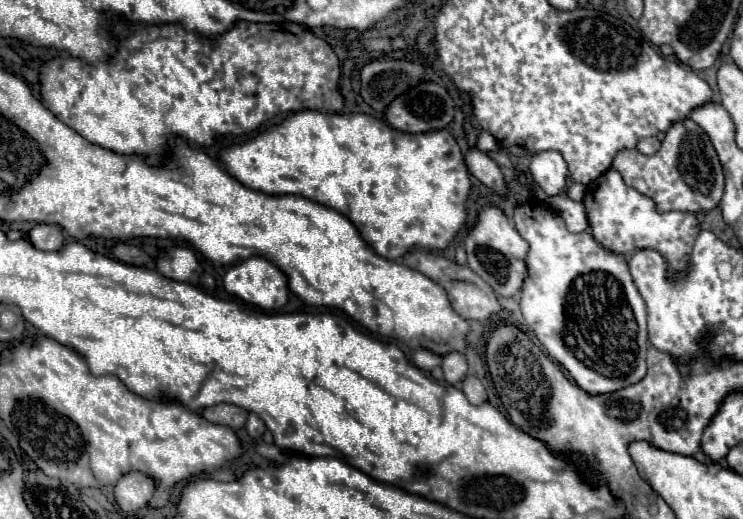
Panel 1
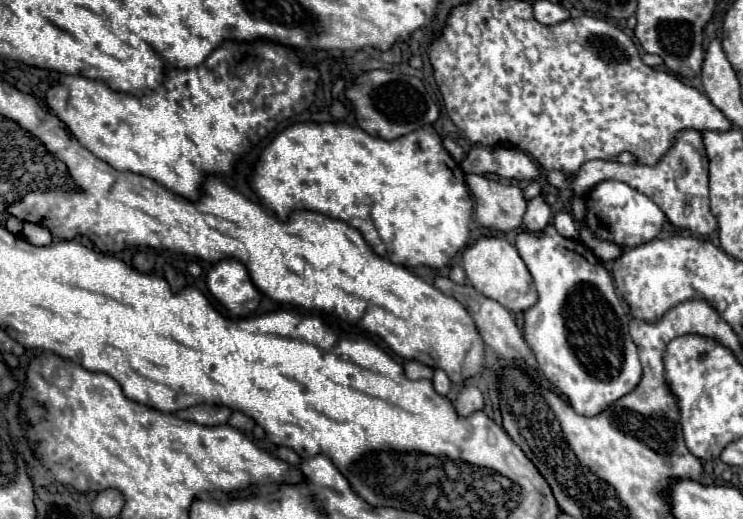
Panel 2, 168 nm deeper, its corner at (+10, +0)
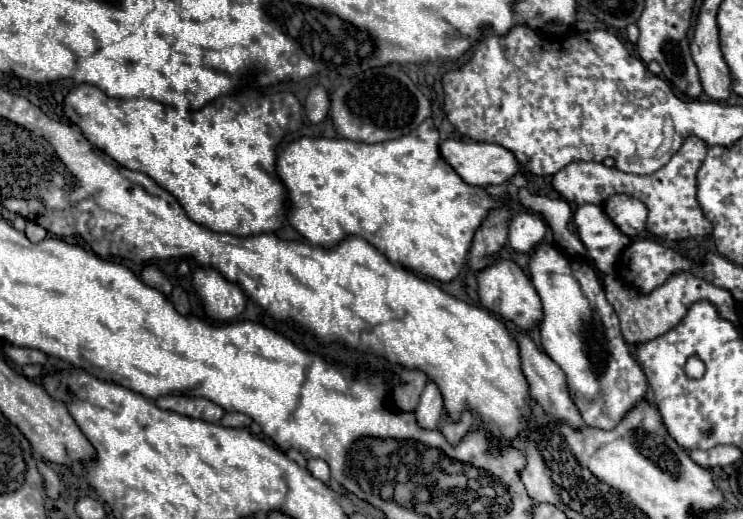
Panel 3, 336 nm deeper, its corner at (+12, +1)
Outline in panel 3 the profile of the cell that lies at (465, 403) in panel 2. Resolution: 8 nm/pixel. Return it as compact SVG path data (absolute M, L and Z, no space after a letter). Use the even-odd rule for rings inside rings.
M466 410L458 422L444 422L442 428L440 428L440 432L444 434L444 438L446 438L452 446L456 446L472 428L474 428L474 418L472 418L472 414Z

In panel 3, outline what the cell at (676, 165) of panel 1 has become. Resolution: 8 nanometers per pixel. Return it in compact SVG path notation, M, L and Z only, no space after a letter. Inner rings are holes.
M690 136L684 140L680 150L668 160L666 166L662 166L660 170L648 176L626 174L620 172L618 168L608 168L598 162L578 160L578 162L570 162L566 168L556 172L552 178L552 186L566 202L574 202L576 206L582 204L604 206L604 200L608 200L608 196L614 194L634 196L640 202L644 202L648 208L646 230L664 240L688 240L696 236L708 236L712 234L712 224L706 220L696 200L696 172L702 160L706 158L706 152L708 146L700 138Z

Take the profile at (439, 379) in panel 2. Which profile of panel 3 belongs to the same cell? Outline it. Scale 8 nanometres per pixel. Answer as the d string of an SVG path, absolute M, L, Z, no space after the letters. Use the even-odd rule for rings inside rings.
M434 382L426 384L414 414L416 414L416 422L420 424L420 428L432 428L434 430L440 426L442 414L444 414L444 404L442 404L442 394Z

